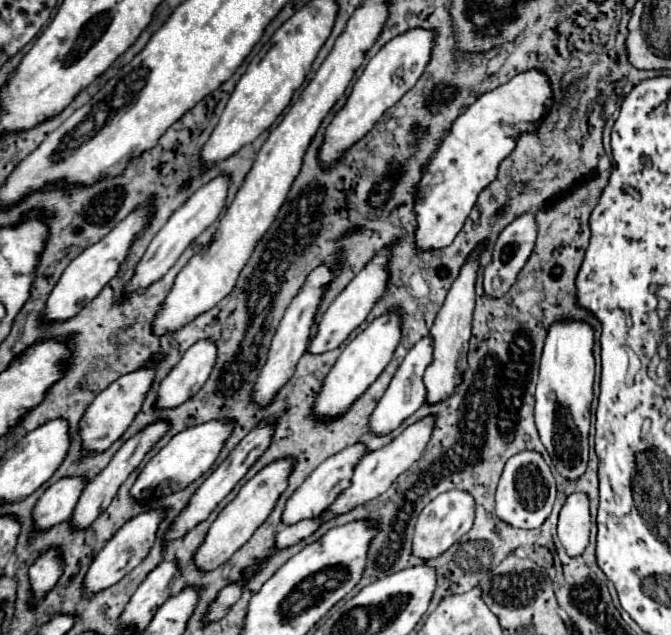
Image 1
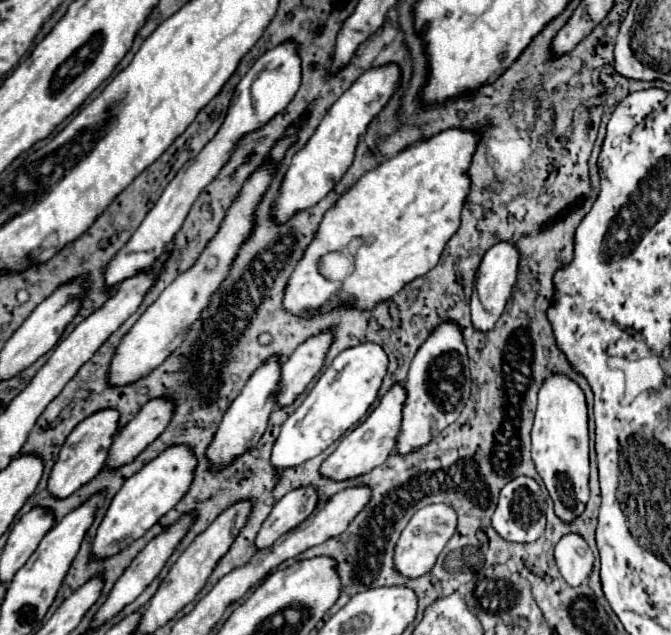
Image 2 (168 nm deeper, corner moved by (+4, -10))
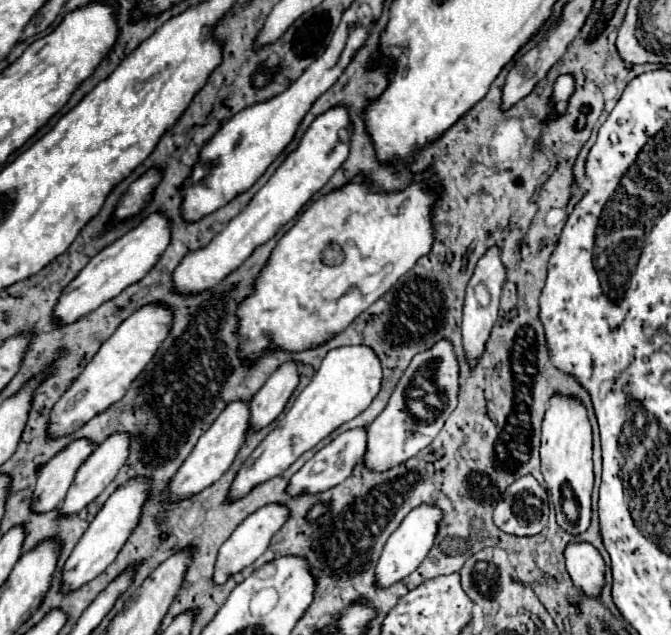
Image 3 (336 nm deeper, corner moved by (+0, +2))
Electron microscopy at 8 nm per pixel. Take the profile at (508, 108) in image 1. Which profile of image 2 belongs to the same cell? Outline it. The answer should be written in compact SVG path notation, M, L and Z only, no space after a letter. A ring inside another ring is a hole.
M452 128L440 132L378 164L338 196L286 282L282 308L302 318L342 306L372 310L408 282L432 270L446 242L460 226L462 204L470 190L466 170L478 138L472 130ZM326 252L342 252L352 260L350 274L342 282L328 282L318 272L318 260Z

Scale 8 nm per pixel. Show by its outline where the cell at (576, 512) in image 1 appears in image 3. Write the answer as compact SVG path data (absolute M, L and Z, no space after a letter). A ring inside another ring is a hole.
M572 542L564 550L564 558L572 582L590 592L590 596L598 596L604 584L604 560L600 552L590 542Z

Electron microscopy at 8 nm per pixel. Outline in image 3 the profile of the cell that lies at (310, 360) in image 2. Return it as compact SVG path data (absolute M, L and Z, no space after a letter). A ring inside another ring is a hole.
M288 360L278 366L276 372L266 380L266 384L258 390L258 394L250 402L252 410L252 430L260 430L274 422L278 414L284 410L292 392L300 384L300 362Z

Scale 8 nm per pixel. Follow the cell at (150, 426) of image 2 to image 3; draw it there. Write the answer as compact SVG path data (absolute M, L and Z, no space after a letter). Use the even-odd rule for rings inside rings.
M114 432L100 446L96 446L96 450L90 454L90 458L80 466L80 470L78 470L78 474L74 478L74 484L70 486L70 490L66 494L66 500L60 506L60 514L64 514L64 516L66 514L78 514L86 504L90 504L114 480L114 476L118 474L118 470L128 460L130 440L132 440L130 432Z

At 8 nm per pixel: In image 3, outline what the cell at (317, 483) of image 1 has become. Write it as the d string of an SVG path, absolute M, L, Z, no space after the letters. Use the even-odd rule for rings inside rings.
M278 502L266 504L266 506L262 506L260 510L256 510L254 514L250 514L250 516L232 532L232 536L226 540L226 544L222 544L220 554L218 554L218 562L216 562L214 582L216 582L216 584L226 582L226 578L228 578L230 574L240 572L242 568L250 566L260 554L264 554L266 548L268 548L268 544L270 544L270 540L272 540L272 536L288 522L288 518L290 518L288 506L286 506L286 504L278 504Z

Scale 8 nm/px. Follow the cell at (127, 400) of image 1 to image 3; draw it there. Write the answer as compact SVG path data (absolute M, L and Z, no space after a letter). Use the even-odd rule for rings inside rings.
M78 438L60 450L42 470L34 488L32 510L48 512L60 506L66 498L68 488L74 482L78 468L94 452L94 442L90 438Z

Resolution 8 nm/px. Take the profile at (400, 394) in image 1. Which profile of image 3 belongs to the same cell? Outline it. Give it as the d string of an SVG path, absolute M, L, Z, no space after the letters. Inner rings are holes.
M358 426L358 428L352 428L352 430L346 430L342 434L338 434L328 446L324 446L320 452L316 452L290 480L290 486L288 490L292 494L300 494L300 492L310 492L310 494L316 494L316 492L324 492L340 482L344 482L356 464L362 464L364 460L364 454L366 454L366 440L368 440L368 434L366 434L366 426Z

